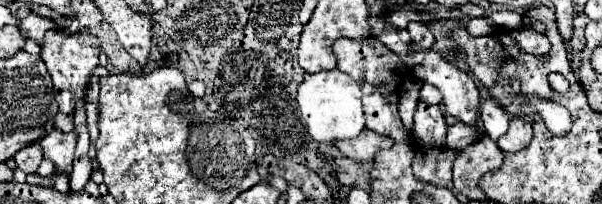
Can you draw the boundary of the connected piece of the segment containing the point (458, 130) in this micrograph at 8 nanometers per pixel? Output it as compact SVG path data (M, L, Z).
M455 122L449 126L449 132L447 132L447 146L449 148L467 148L469 144L477 142L481 138L479 134L479 128L471 128L469 124L463 124L463 122Z

